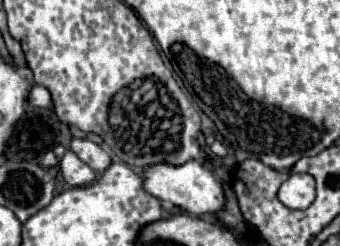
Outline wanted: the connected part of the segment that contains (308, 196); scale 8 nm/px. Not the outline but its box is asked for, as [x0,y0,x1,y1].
[279,174,315,210]

